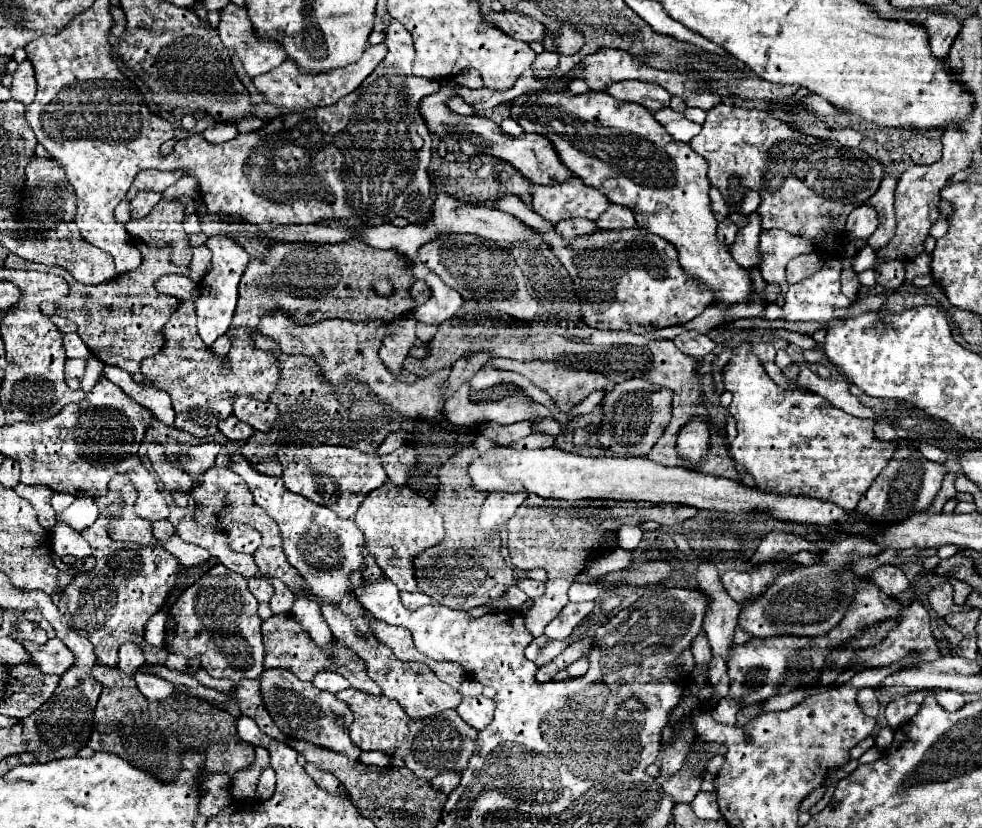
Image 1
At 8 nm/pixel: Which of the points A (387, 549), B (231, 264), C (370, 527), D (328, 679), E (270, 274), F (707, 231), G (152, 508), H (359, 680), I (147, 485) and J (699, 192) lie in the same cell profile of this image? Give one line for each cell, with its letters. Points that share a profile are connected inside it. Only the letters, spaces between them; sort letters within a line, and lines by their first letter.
A C
B
D
E
F J
G I
H

